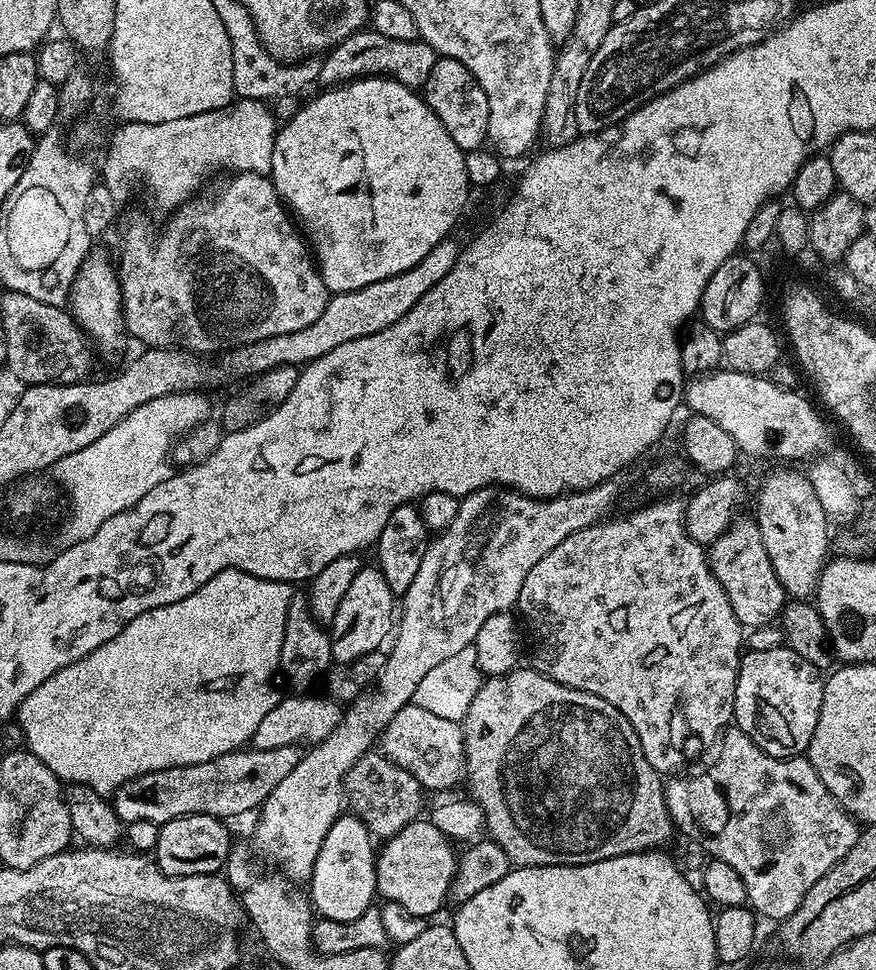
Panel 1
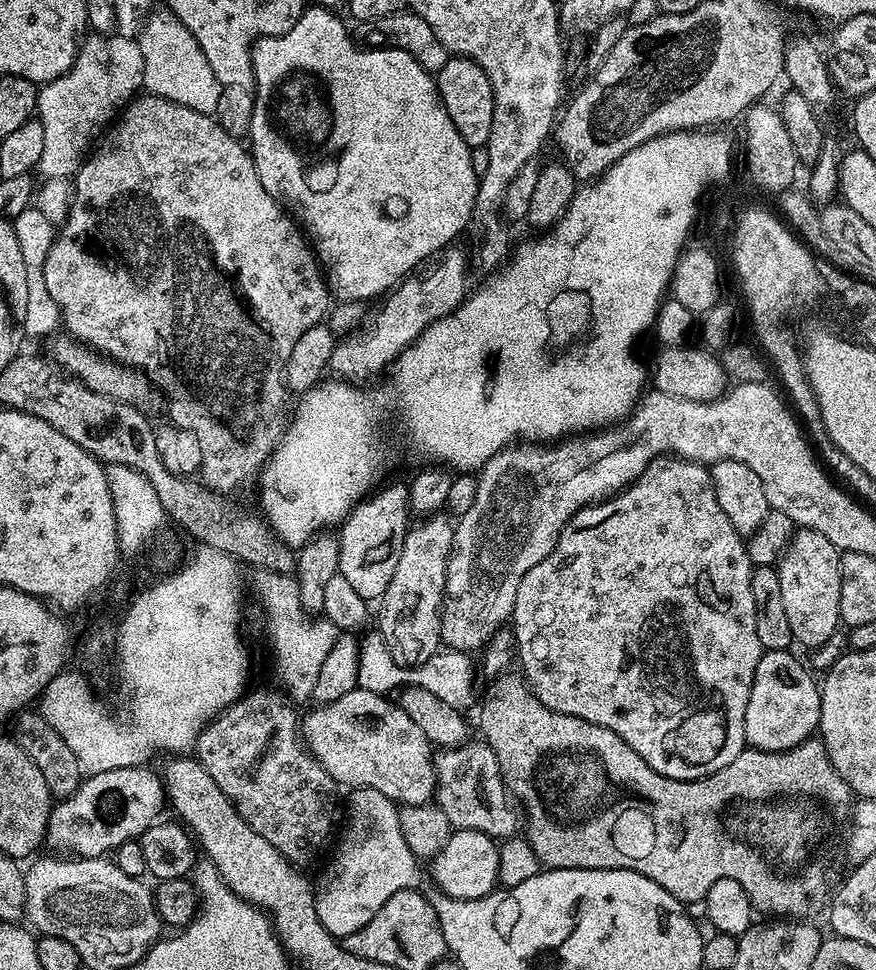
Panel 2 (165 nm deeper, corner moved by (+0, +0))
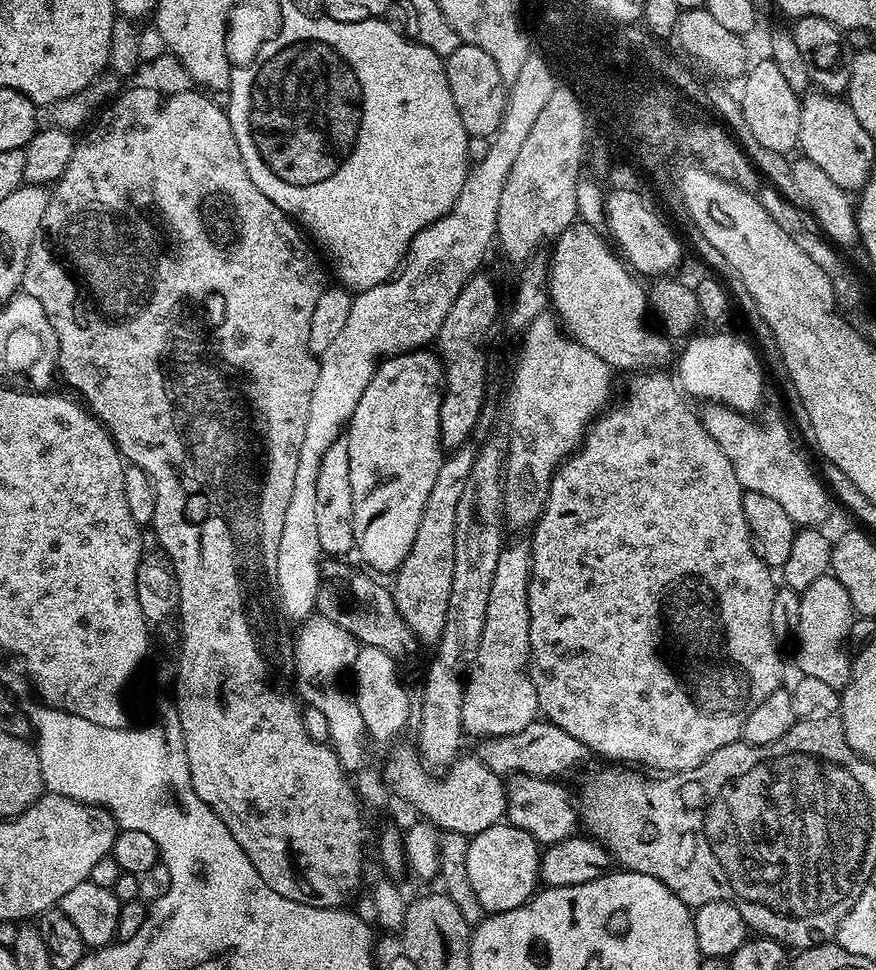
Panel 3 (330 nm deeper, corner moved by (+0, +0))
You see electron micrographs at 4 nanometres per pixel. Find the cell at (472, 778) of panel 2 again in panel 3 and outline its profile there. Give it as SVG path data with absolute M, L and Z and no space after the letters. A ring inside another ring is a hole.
M524 772L509 775L504 785L508 803L507 823L529 832L541 846L568 839L578 828L578 804L560 784L563 783L543 776L528 776Z

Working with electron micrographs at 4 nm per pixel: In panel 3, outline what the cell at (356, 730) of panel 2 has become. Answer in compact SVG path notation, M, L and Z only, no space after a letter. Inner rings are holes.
M415 747L396 748L392 757L382 765L382 775L388 788L395 795L397 792L410 807L417 808L425 821L444 832L457 832L471 838L501 823L508 811L508 803L501 773L485 766L479 755L464 755L457 755L443 774L436 775L429 771Z

